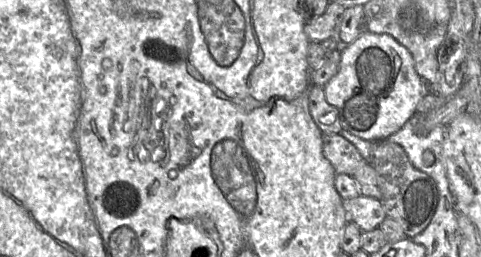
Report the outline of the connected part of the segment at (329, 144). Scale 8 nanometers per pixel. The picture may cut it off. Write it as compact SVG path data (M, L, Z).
M322 134L322 138L323 154L336 174L353 177L356 170L367 162L357 148L341 134Z

